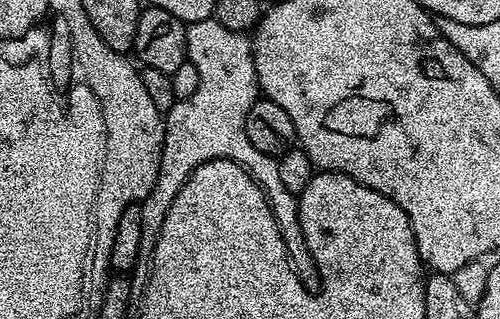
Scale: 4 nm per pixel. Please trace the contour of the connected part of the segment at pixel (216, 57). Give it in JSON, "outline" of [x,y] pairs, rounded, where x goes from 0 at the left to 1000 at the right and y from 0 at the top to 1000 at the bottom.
{"outline":[[[428,56],[386,69],[374,78],[374,185],[372,197],[394,207],[398,266],[378,307],[352,313],[330,357],[326,379],[326,467],[322,508],[314,533],[314,571],[306,571],[306,596],[282,630],[282,796],[274,796],[270,843],[260,853],[264,931],[284,931],[294,903],[294,875],[302,865],[306,784],[322,721],[322,696],[330,696],[330,671],[338,646],[346,646],[346,621],[354,621],[354,596],[370,583],[374,552],[420,502],[464,502],[482,514],[482,470],[506,470],[506,445],[498,445],[498,420],[490,420],[490,357],[498,357],[498,332],[520,310],[518,248],[510,216],[510,185],[502,166],[502,125],[488,103],[458,94],[458,82],[442,82]]]}

